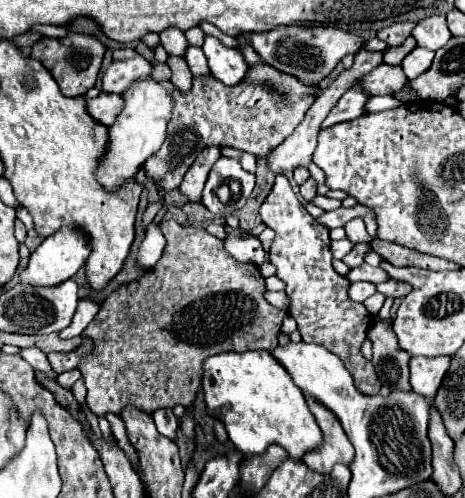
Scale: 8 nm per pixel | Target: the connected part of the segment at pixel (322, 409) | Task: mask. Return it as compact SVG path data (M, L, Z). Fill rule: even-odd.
M306 396L306 402L310 406L310 412L318 420L318 426L324 432L324 444L320 448L304 454L302 460L306 462L306 466L320 474L330 472L336 462L350 466L352 458L354 458L352 442L348 442L348 436L344 434L344 428L340 426L340 420L336 418L336 414L332 414L324 404L316 402L310 396Z

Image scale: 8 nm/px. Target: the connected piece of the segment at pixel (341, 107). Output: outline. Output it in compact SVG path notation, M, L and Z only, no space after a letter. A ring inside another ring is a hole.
M360 84L346 90L346 94L338 100L338 104L332 108L328 118L324 120L322 128L334 126L338 122L348 122L348 120L354 120L354 118L362 116L366 112L366 102L368 100L370 100L370 96L364 94L364 88Z

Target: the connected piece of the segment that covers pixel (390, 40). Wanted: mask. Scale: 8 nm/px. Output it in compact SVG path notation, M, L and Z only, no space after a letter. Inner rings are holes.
M396 22L396 24L388 26L388 28L378 30L376 36L380 40L384 40L388 46L398 46L398 44L402 44L410 36L410 32L412 32L414 26L416 26L414 22Z

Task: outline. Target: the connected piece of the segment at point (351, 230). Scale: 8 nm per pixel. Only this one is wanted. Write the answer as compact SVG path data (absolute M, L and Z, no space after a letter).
M352 218L346 226L344 226L346 234L348 234L348 240L352 240L354 244L356 242L370 242L372 238L368 236L366 232L366 226L364 226L364 220L362 218Z

